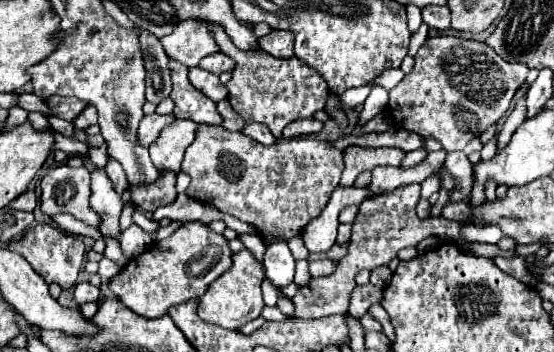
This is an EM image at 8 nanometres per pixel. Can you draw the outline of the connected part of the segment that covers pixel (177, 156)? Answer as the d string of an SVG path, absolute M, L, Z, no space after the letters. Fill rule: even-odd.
M175 120L171 126L167 126L159 138L149 146L151 160L159 172L175 172L179 174L181 162L185 156L187 146L195 138L197 124L191 120Z

